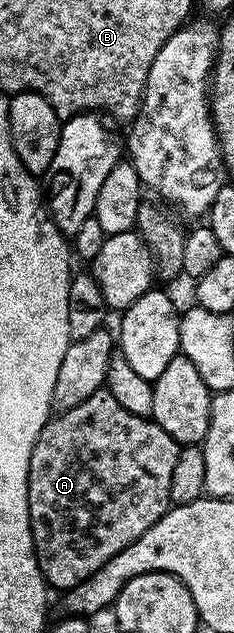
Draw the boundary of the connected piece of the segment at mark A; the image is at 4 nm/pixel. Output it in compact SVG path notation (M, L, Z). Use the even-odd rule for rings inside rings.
M104 388L87 396L83 404L75 404L75 408L50 417L31 452L27 504L39 568L54 591L64 592L83 584L83 580L99 572L111 556L139 540L151 524L165 515L171 506L171 475L178 449L176 440L167 436L157 422L127 412Z

